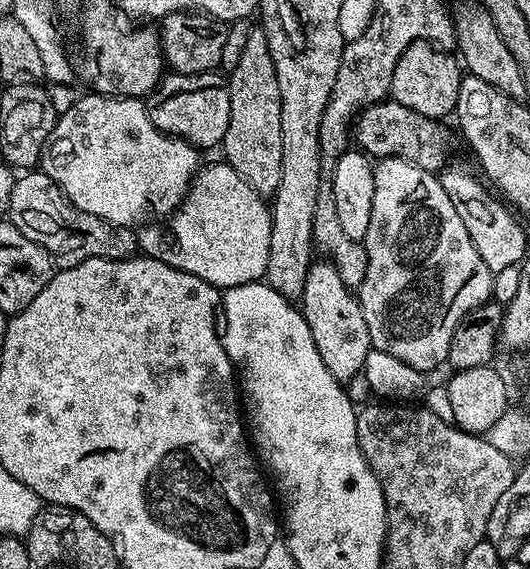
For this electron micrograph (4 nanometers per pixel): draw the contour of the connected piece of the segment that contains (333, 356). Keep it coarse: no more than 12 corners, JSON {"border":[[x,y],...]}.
{"border":[[311,262],[300,310],[345,385],[372,349],[358,296]]}

